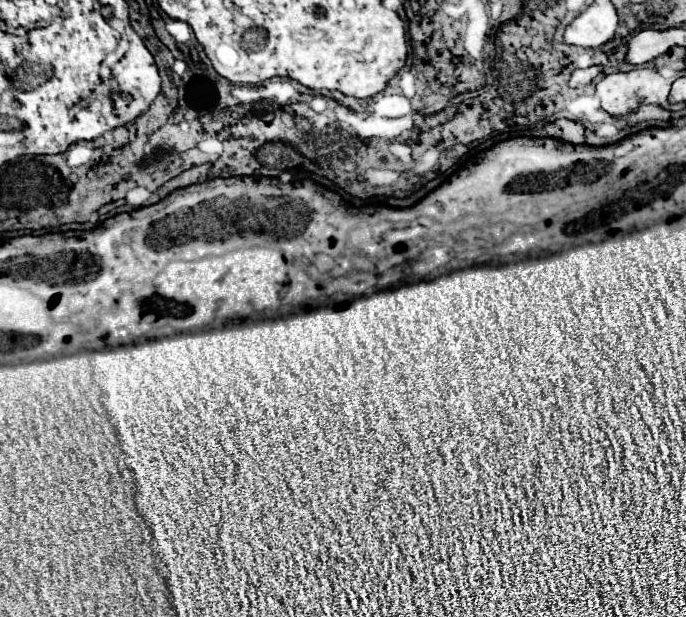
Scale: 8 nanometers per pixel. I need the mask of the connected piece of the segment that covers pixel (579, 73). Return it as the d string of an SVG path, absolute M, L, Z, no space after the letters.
M592 65L592 67L588 67L588 69L576 69L576 71L572 73L572 77L570 77L570 87L580 87L580 85L590 83L600 71L602 71L600 65Z

